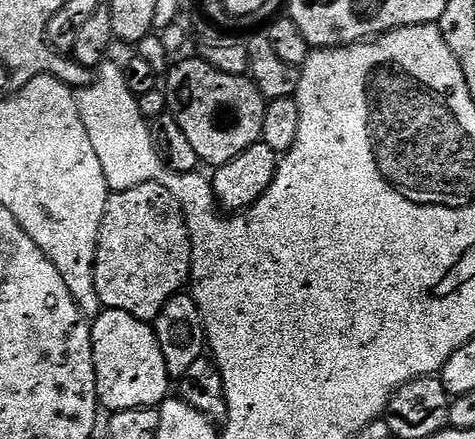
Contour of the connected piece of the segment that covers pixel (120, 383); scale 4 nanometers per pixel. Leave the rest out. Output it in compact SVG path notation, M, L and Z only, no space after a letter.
M102 309L98 318L92 319L93 359L95 360L95 376L97 377L97 400L106 411L116 412L152 406L157 408L170 397L171 379L167 372L167 364L163 360L163 352L159 348L157 331L152 325L127 312Z

